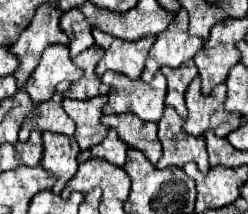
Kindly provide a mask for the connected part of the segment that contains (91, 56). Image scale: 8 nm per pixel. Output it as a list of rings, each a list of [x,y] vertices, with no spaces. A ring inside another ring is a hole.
[[[93,45],[93,47],[85,49],[81,55],[73,57],[73,63],[87,73],[85,79],[95,79],[95,65],[97,65],[97,61],[99,61],[101,57],[103,57],[103,49],[97,47],[97,45]]]

